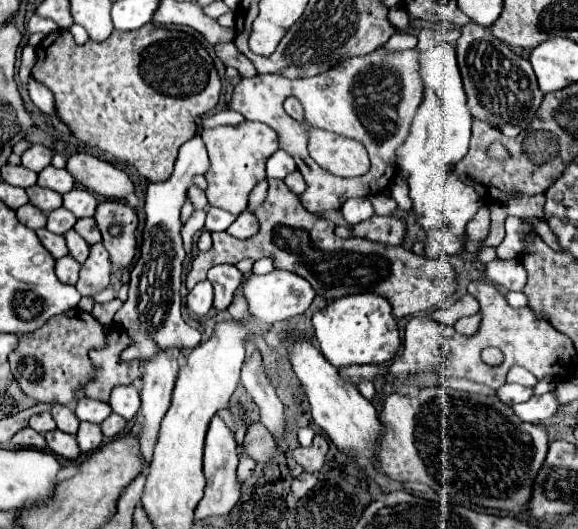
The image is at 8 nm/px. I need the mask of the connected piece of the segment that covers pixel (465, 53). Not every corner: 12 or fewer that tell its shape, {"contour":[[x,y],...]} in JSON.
{"contour":[[478,23],[456,55],[472,115],[508,137],[544,97],[530,61]]}

